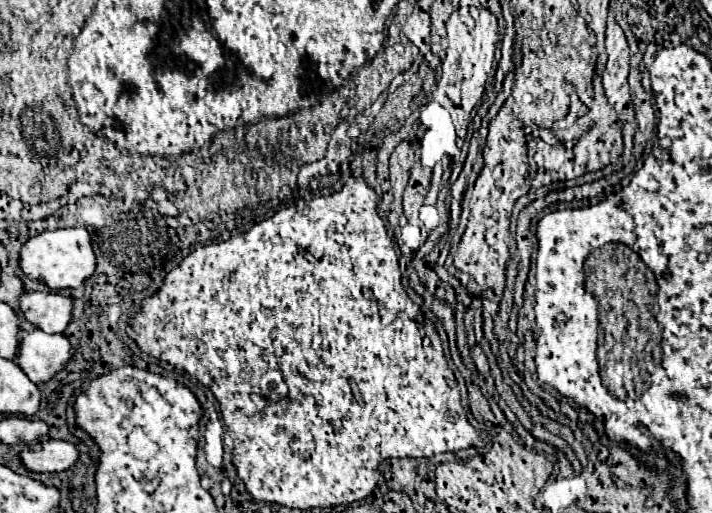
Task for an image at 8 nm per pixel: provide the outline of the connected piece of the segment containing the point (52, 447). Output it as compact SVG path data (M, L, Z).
M47 440L39 446L25 446L19 460L29 472L63 472L77 462L77 448L63 440Z

